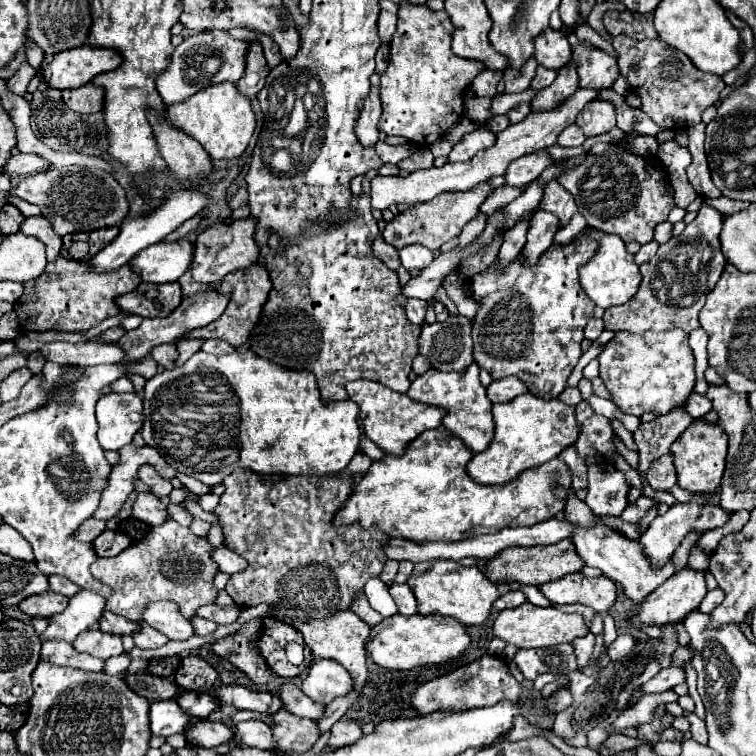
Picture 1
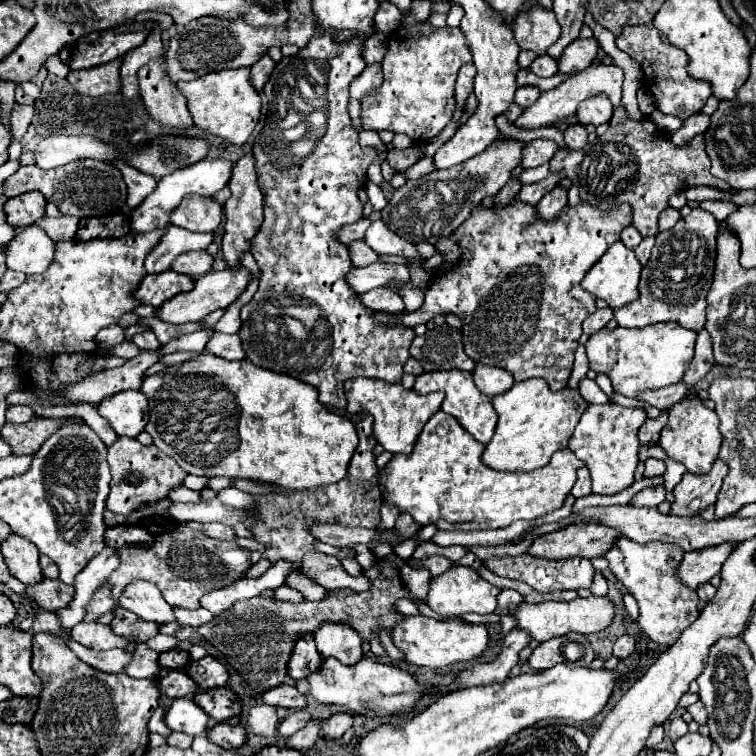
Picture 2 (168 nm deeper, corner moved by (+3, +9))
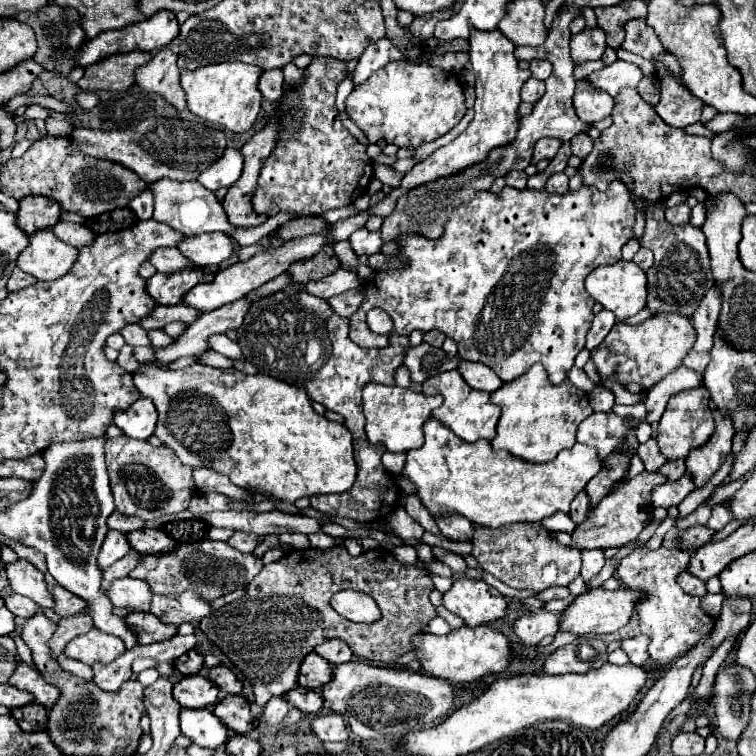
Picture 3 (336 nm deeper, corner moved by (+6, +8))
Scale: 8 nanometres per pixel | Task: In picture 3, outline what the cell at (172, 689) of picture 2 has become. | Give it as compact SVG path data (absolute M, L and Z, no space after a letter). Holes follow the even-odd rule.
M184 676L174 684L174 698L184 708L206 708L220 700L218 688L204 676Z

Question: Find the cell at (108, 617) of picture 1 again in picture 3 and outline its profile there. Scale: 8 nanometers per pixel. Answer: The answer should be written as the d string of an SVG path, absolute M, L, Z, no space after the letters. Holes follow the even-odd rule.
M130 612L126 616L126 626L132 628L132 632L138 634L140 644L152 644L152 642L162 642L168 640L176 634L176 626L160 622L152 614L142 614L142 612Z

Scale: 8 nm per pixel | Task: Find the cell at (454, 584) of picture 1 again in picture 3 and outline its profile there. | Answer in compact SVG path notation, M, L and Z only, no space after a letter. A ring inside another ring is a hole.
M456 580L452 584L452 588L448 592L442 594L442 606L450 612L454 612L456 616L460 616L468 626L480 626L480 624L488 624L492 620L498 620L498 618L504 618L506 614L506 600L504 596L488 586L486 582L482 580Z

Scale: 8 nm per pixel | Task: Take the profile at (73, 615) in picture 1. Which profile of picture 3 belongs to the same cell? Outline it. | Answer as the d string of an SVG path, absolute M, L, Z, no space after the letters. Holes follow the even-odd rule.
M110 530L106 534L106 540L102 544L102 550L100 550L100 556L98 556L98 568L100 570L106 570L110 568L116 560L124 558L130 548L128 548L128 540L124 540L126 534L122 532L116 532L116 530Z

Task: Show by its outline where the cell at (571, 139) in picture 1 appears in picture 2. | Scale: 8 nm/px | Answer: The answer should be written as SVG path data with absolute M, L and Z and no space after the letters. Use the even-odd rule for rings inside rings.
M571 125L563 135L569 149L581 149L583 145L587 145L587 131L581 125Z

